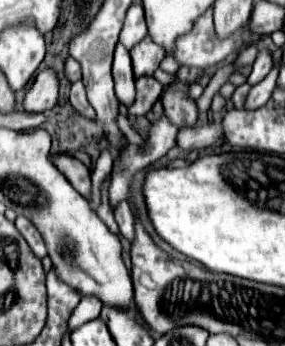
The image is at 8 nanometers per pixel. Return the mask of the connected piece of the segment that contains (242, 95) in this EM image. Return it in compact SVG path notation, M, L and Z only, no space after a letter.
M247 82L238 86L235 89L235 91L231 97L231 101L233 102L236 109L244 108L245 99L249 93L250 89L251 89L251 86Z

